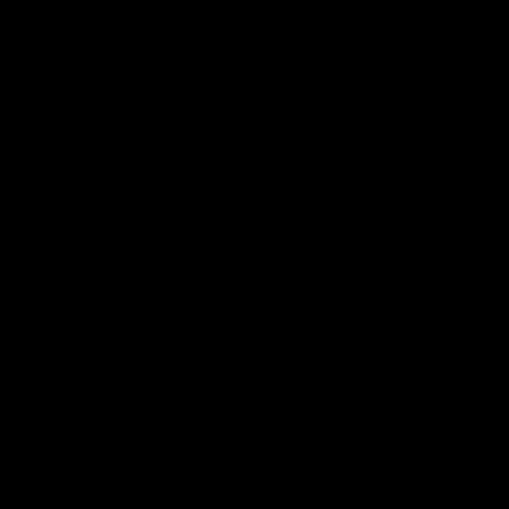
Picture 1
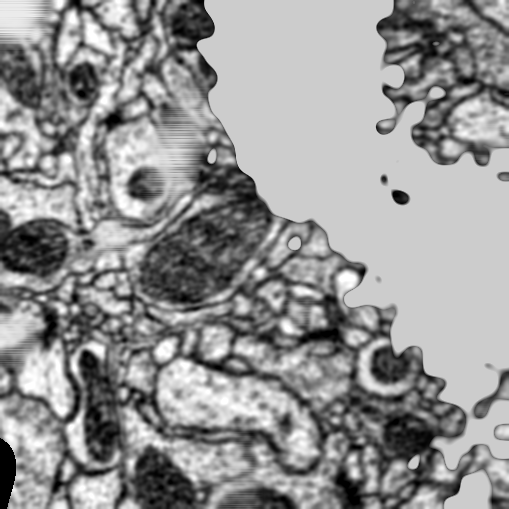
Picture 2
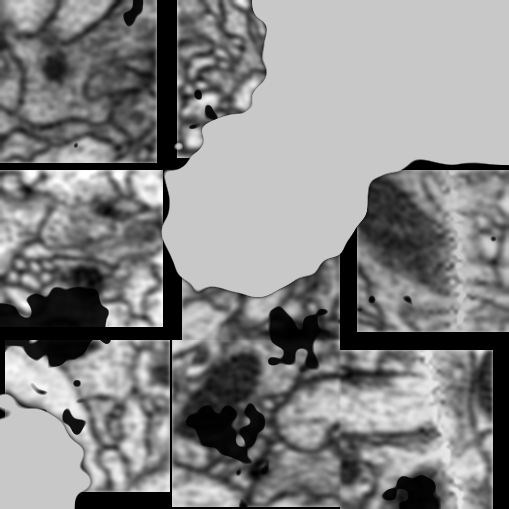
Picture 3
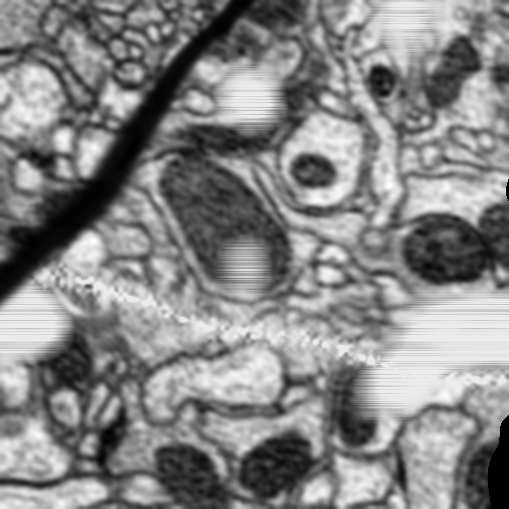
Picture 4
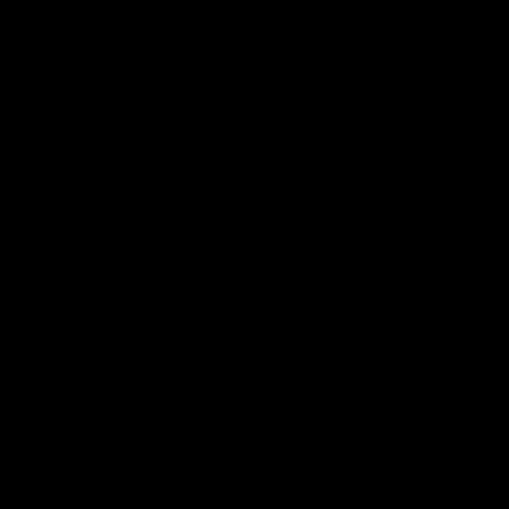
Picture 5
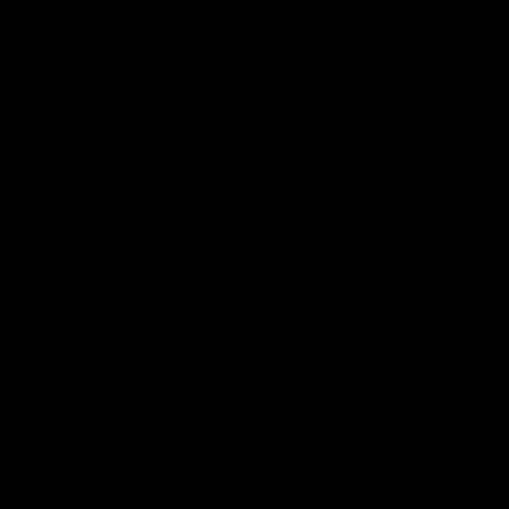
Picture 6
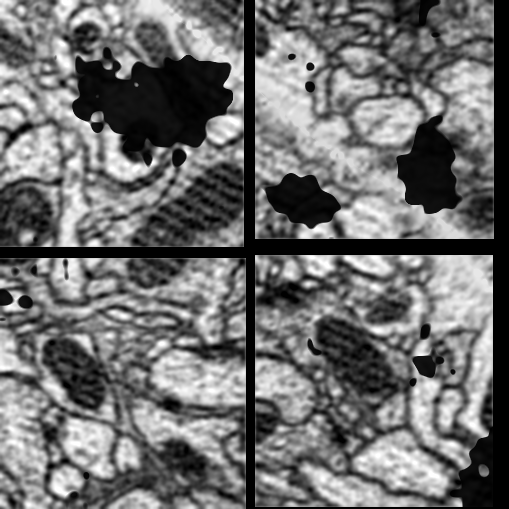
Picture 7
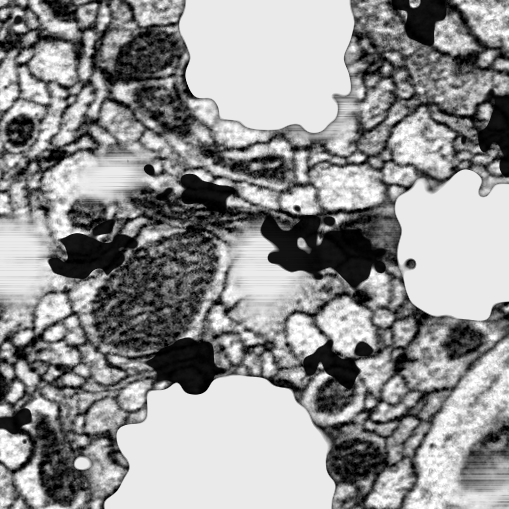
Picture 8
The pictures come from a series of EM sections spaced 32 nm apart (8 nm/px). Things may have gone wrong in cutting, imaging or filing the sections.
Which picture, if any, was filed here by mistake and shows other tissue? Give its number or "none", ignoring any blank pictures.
none

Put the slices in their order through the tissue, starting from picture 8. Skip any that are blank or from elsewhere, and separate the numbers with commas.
8, 2, 4, 3, 7

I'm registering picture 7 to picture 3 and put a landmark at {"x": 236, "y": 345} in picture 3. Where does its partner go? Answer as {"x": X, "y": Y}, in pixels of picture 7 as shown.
{"x": 337, "y": 311}

